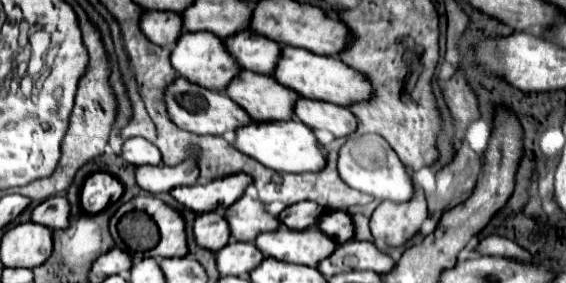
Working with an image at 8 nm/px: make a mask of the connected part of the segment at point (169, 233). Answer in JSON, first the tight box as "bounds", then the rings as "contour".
{"bounds":[132,195,188,257],"contour":[[[140,195],[132,201],[132,205],[148,213],[160,231],[158,245],[148,251],[150,257],[184,257],[188,253],[184,219],[178,211],[152,195]]]}

